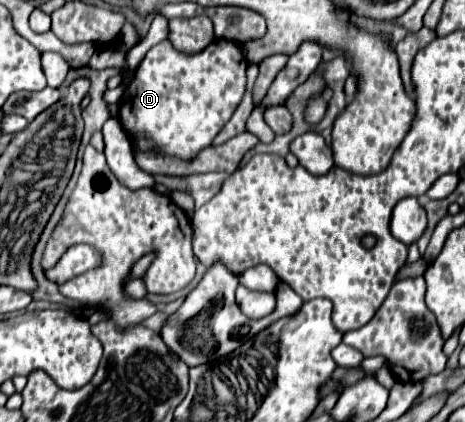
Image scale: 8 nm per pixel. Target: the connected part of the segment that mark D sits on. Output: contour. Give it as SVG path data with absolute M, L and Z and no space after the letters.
M167 40L155 44L143 62L139 64L133 82L127 86L123 100L119 102L119 118L123 128L135 140L141 150L157 150L163 154L173 154L181 160L191 160L199 150L207 148L217 132L235 112L237 104L245 92L245 70L247 60L239 44L229 40L215 40L199 54L177 52Z

